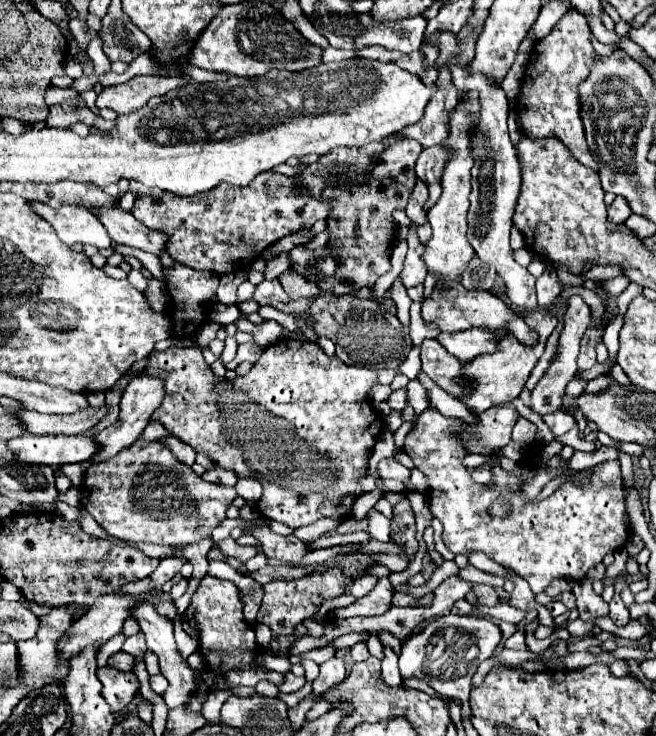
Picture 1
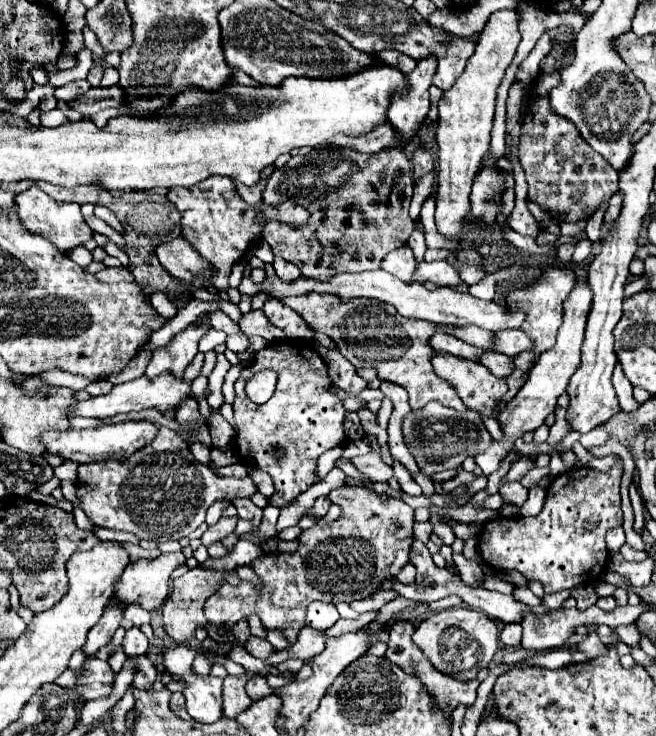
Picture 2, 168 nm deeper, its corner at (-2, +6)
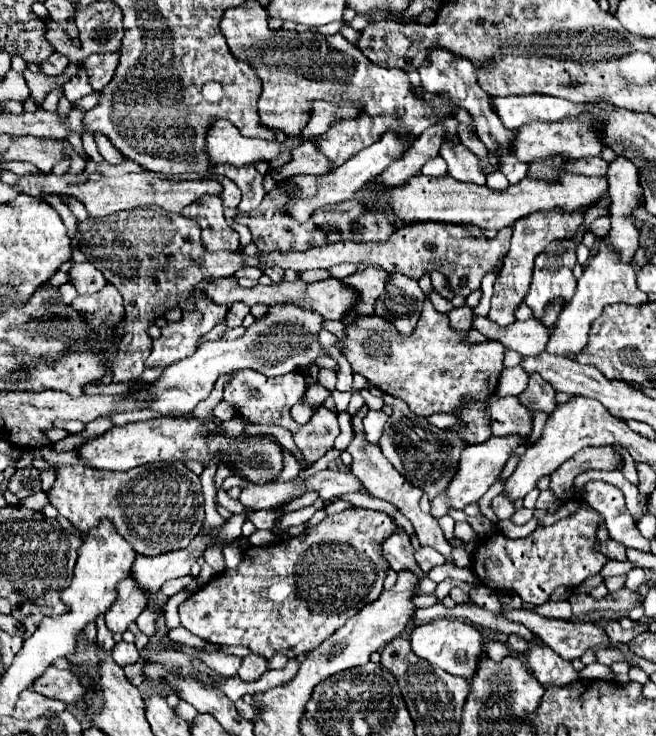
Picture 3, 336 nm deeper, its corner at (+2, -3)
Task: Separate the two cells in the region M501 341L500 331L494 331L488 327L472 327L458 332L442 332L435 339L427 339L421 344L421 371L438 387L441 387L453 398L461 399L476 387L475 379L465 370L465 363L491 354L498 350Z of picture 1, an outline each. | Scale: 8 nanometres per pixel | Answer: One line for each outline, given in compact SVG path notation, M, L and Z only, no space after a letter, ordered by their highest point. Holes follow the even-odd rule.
M472 327L458 332L442 332L437 341L465 364L498 350L501 333L488 327Z
M427 339L427 341L423 341L421 344L420 358L421 371L426 373L438 387L441 387L453 398L461 399L476 387L475 379L465 370L464 362L454 357L449 351L446 351L437 340Z

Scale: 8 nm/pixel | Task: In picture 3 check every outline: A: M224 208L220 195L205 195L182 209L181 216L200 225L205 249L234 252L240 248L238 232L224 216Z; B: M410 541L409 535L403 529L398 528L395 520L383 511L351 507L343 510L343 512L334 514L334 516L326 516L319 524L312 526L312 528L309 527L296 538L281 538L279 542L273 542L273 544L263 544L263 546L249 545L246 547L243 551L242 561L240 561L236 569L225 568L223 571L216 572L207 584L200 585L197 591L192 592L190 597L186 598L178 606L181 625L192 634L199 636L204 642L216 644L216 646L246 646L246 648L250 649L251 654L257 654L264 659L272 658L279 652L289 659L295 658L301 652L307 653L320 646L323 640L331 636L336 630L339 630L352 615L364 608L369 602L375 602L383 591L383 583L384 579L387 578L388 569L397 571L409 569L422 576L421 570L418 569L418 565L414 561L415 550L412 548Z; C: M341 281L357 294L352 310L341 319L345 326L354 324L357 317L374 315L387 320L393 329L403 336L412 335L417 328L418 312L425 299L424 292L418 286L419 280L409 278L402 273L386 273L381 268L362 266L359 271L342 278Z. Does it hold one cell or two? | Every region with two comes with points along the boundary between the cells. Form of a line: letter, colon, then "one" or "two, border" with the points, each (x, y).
A: one
B: two, border (397, 527), (382, 541), (381, 545), (381, 553), (389, 568)
C: two, border (389, 273), (384, 290), (375, 300), (373, 314)

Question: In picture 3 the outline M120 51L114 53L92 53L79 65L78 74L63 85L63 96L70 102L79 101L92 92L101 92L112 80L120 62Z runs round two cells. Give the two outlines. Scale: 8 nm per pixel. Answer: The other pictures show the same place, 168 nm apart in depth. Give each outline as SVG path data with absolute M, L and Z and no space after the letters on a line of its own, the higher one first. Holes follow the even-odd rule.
M120 51L114 53L92 53L82 65L85 66L92 89L101 92L112 80L116 67L120 62Z
M79 65L78 74L72 76L68 82L63 85L64 94L63 96L70 102L79 101L83 96L88 96L95 92L90 84L90 79L86 73L85 66Z

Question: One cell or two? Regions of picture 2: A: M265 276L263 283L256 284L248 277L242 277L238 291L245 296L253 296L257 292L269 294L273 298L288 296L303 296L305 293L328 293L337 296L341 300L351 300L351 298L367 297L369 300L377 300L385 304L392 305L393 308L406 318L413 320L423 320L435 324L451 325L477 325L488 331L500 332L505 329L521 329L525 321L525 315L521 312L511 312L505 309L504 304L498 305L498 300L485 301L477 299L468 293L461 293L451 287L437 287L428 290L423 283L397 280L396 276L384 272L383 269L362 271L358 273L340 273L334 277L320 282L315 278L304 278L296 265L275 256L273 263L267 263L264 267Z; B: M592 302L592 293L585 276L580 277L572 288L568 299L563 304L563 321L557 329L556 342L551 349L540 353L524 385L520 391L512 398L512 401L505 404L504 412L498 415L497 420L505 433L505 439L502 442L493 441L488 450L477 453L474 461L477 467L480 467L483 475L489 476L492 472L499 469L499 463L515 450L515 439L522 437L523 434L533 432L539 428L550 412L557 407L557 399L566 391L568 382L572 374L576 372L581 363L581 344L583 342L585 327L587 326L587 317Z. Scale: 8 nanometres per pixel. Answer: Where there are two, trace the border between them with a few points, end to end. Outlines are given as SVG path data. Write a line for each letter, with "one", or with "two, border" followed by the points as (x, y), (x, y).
A: two, border (272, 263), (275, 270), (274, 273), (281, 280), (291, 281), (302, 277)
B: one

